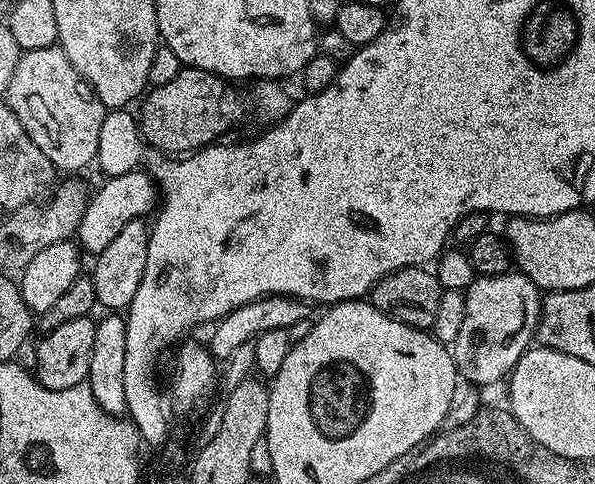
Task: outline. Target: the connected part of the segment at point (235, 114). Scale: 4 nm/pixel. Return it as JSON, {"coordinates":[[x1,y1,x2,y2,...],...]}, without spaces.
{"coordinates":[[183,66,172,81,159,87,151,86,145,92,141,100,141,138,147,139,158,153,189,153,229,136,226,134,245,117,246,103,248,107,247,96,245,99,234,87,237,86,220,75]]}

